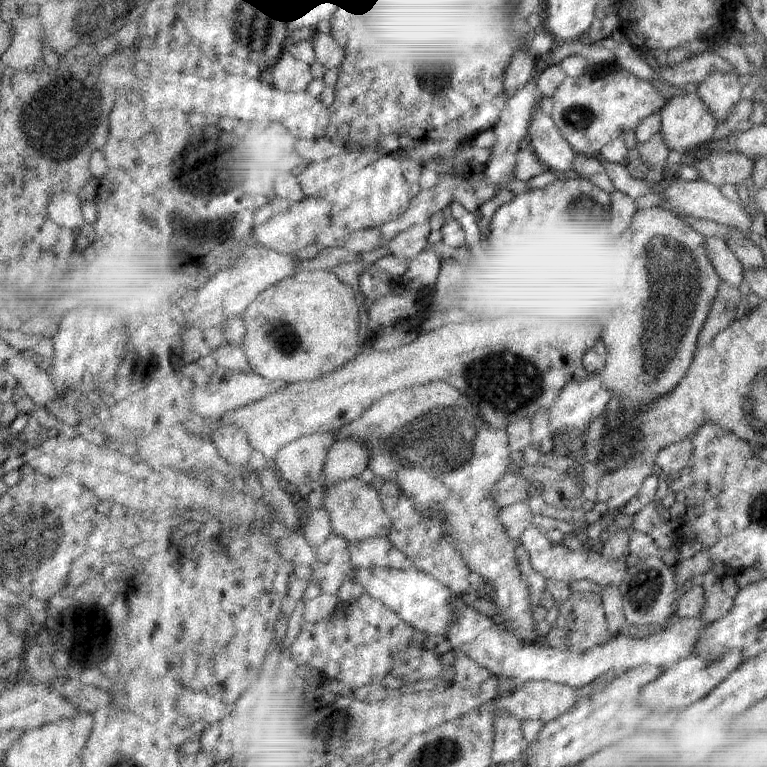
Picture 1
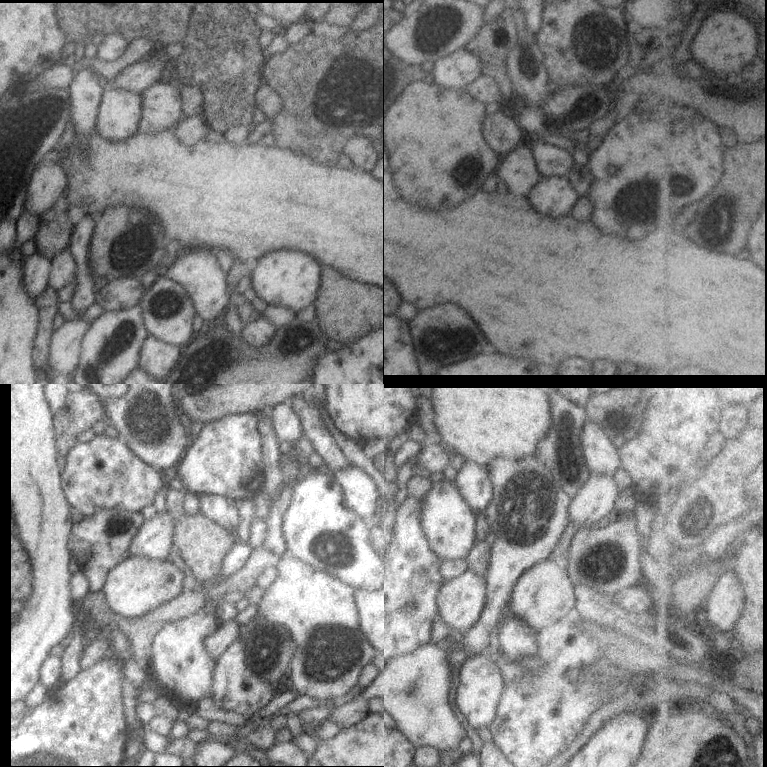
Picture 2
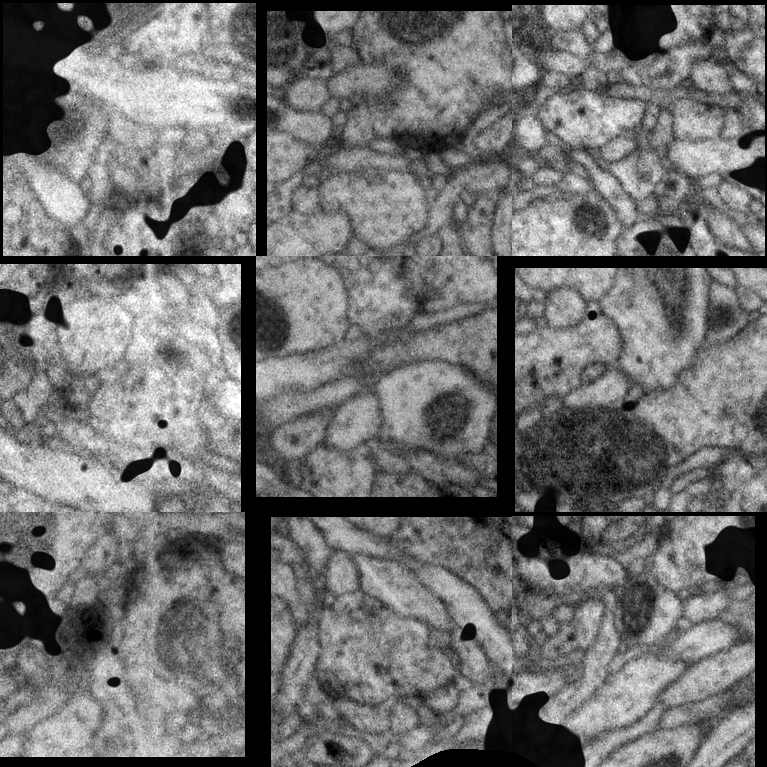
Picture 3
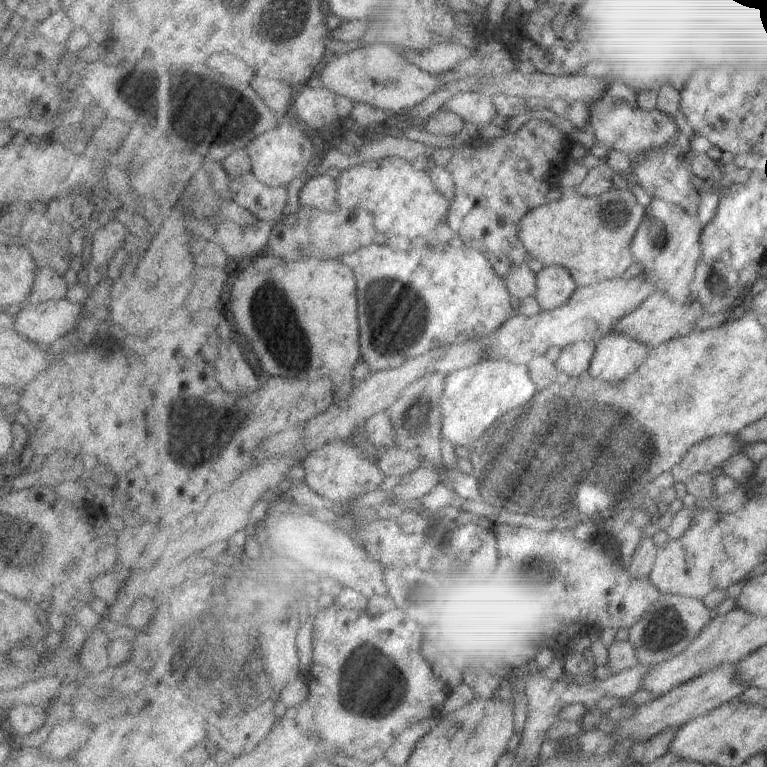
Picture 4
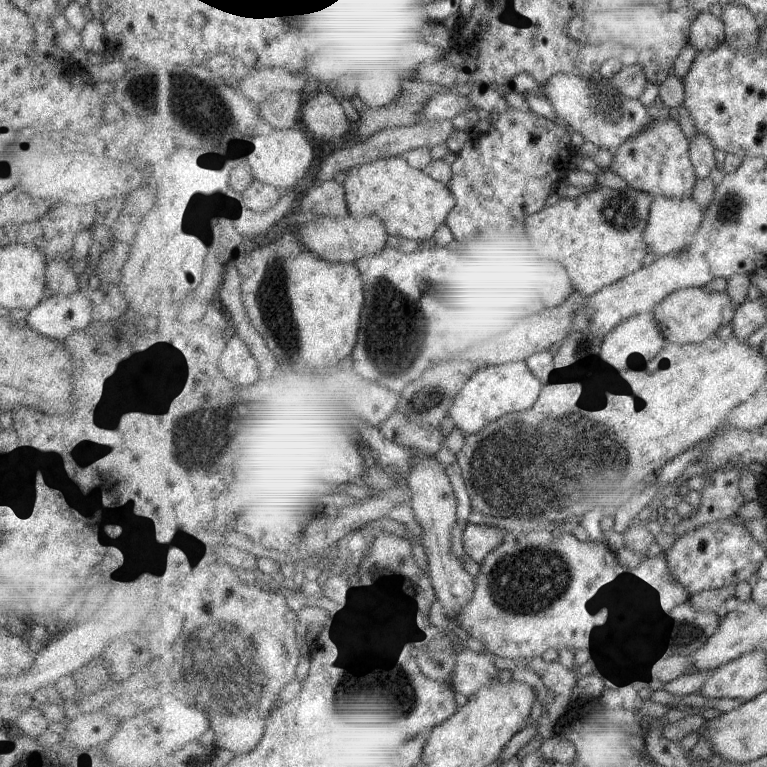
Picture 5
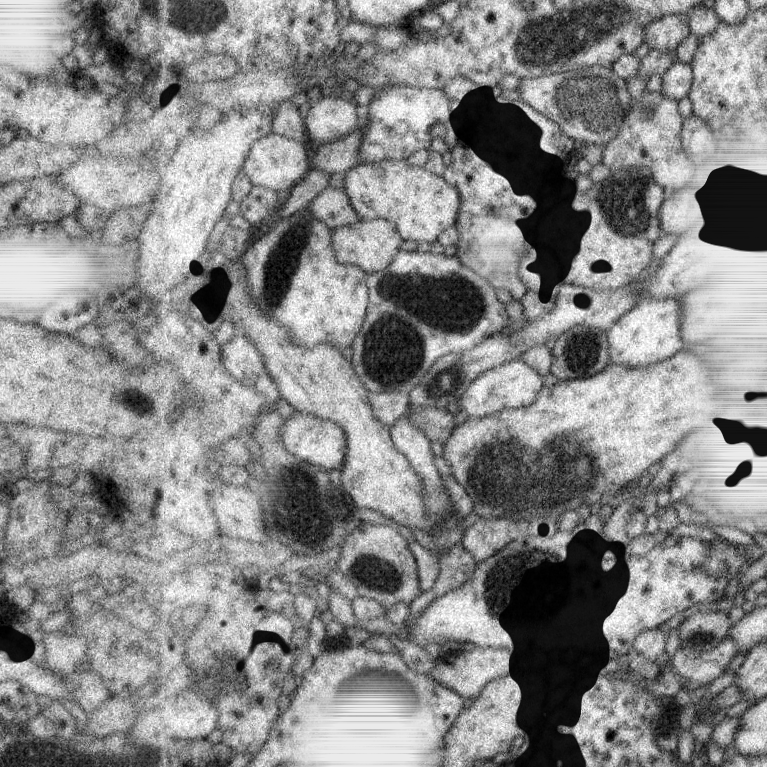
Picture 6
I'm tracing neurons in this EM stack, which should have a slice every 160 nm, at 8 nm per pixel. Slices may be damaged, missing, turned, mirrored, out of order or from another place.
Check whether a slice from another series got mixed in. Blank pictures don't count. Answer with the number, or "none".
2

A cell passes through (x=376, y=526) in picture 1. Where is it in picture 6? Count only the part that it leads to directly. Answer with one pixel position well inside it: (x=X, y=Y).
(x=320, y=442)

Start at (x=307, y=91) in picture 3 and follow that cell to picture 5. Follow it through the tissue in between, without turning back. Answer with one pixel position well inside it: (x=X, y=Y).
(x=324, y=115)

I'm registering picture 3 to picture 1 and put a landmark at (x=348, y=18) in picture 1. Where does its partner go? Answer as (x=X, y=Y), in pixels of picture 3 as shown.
(x=359, y=28)

